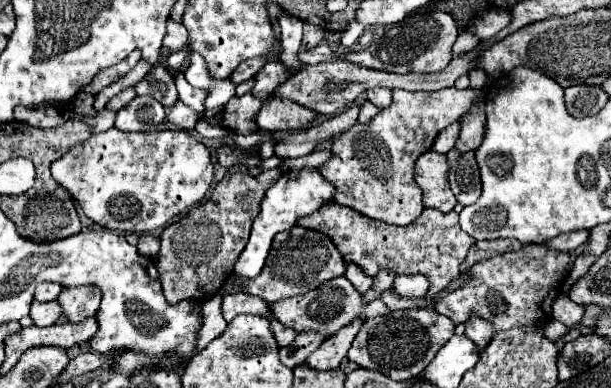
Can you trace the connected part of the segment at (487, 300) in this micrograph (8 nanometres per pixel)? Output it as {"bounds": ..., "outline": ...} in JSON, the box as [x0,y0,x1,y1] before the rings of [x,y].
{"bounds":[435,245,569,331],"outline":[[[523,245],[519,251],[509,251],[493,259],[479,261],[469,269],[469,281],[461,289],[449,293],[435,305],[435,311],[447,315],[455,323],[465,323],[471,313],[491,321],[495,331],[511,329],[515,325],[545,323],[552,316],[553,299],[557,297],[557,285],[561,287],[567,277],[569,253],[555,253],[545,245]]]}

